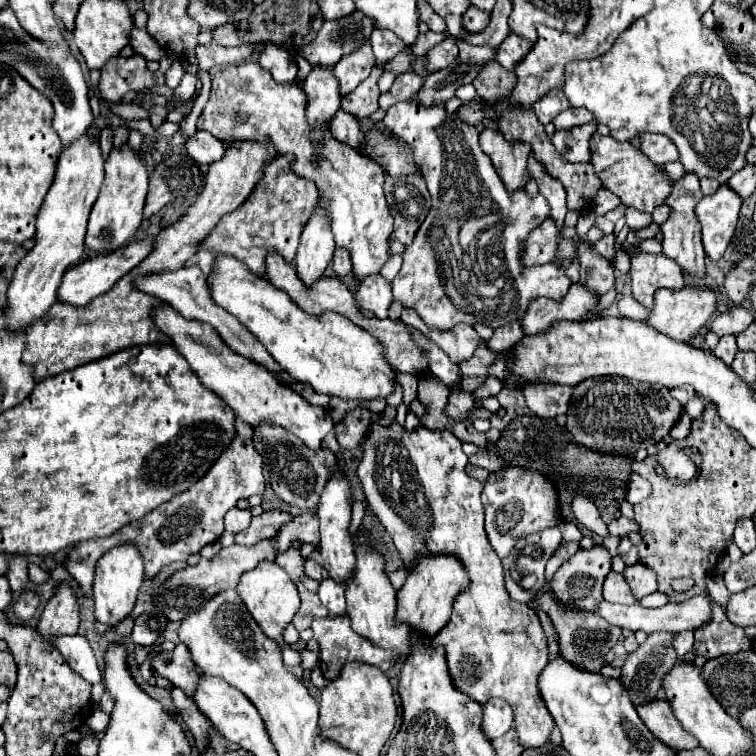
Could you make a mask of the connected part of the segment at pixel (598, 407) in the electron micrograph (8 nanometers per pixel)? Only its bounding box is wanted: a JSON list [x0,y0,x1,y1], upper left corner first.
[567,377,681,455]

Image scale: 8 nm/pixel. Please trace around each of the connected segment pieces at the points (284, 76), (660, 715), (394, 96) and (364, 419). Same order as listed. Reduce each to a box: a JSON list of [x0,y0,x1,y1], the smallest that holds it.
[[259,45,297,83],[637,699,699,751],[381,71,423,107],[337,407,371,449]]

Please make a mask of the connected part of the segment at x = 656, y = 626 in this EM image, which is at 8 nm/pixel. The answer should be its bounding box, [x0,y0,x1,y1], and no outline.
[597,595,711,635]

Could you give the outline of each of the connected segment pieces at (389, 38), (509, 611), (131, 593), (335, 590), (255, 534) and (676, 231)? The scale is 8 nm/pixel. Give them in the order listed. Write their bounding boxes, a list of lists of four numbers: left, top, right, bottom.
[[371,29,405,65],[357,423,553,749],[93,543,145,625],[319,579,345,615],[235,509,293,545],[661,173,705,279]]

